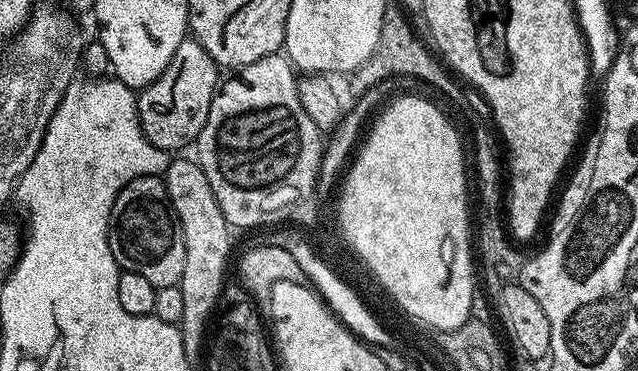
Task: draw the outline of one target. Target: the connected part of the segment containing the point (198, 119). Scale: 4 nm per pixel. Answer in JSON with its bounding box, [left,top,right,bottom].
[138,38,220,150]

